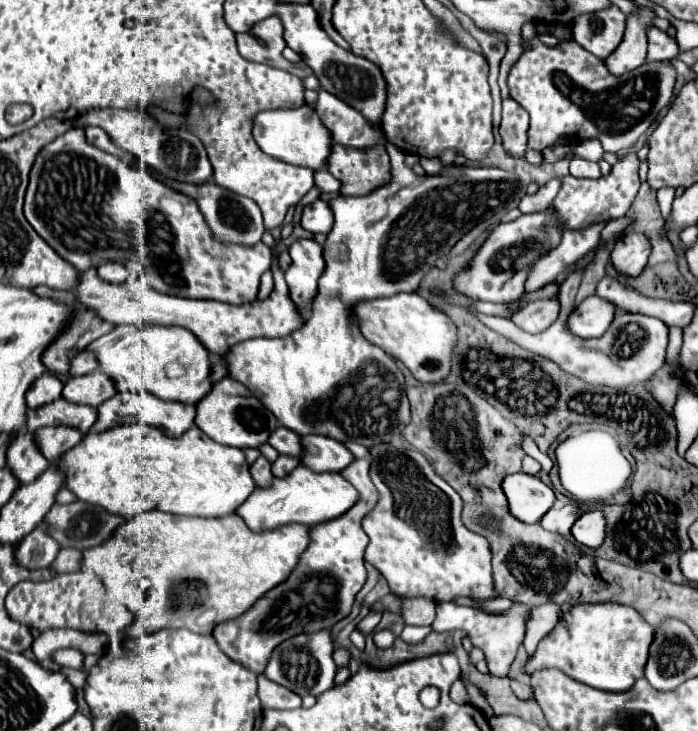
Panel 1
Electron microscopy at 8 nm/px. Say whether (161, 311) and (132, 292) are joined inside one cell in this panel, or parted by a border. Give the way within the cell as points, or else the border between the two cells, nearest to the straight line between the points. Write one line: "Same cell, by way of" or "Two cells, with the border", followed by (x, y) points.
Same cell, by way of (149, 298)

